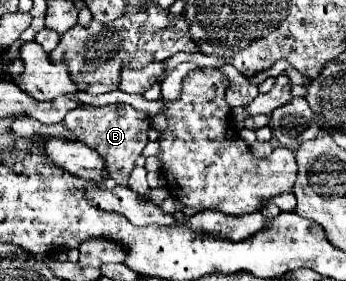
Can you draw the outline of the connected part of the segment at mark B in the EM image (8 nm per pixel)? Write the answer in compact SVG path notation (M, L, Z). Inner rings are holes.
M124 103L109 104L103 107L83 106L72 109L64 117L64 125L76 135L76 139L82 139L94 151L98 151L98 155L104 159L106 171L112 179L116 179L120 185L128 187L128 177L130 177L132 169L136 167L134 163L142 155L142 149L148 143L150 117Z

